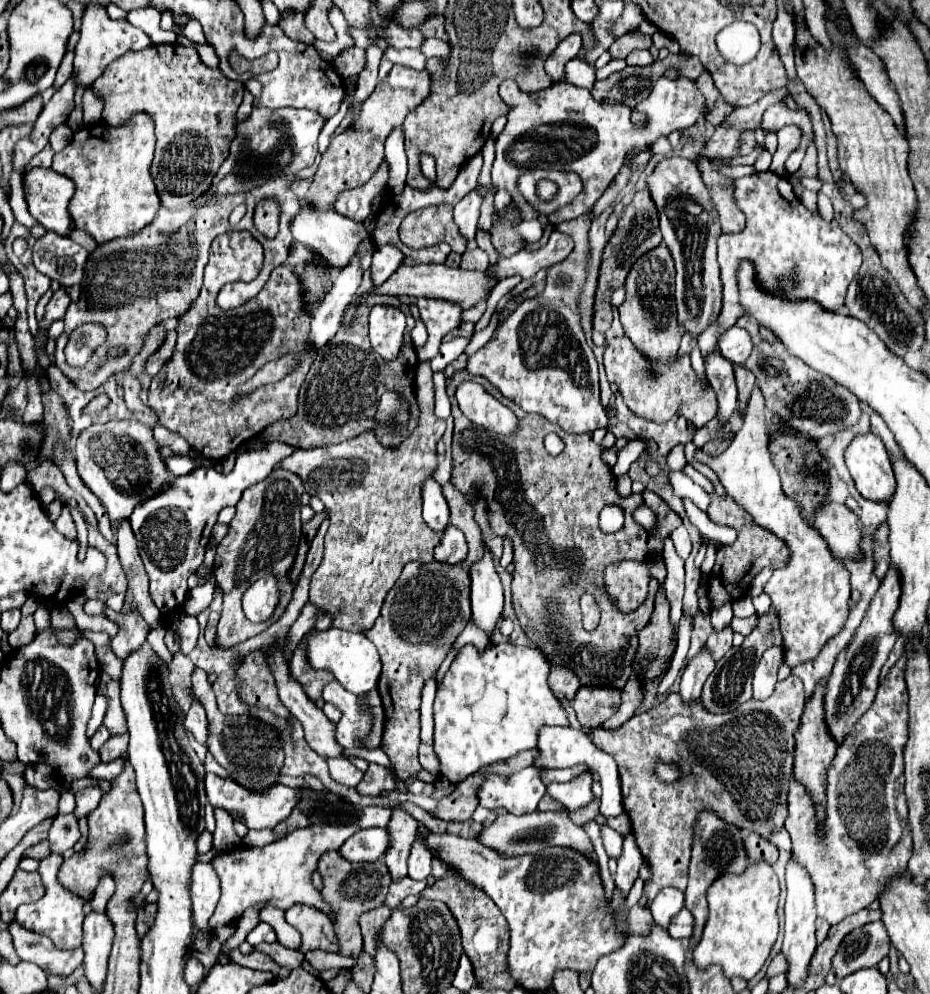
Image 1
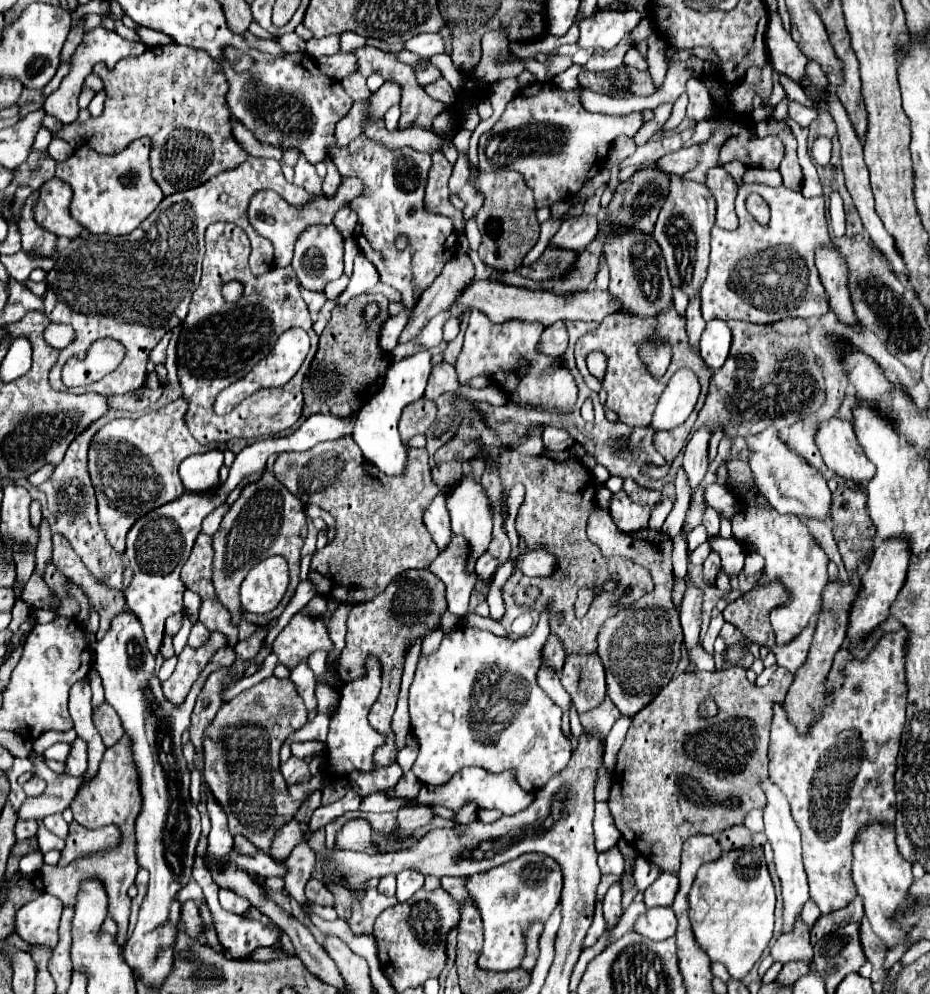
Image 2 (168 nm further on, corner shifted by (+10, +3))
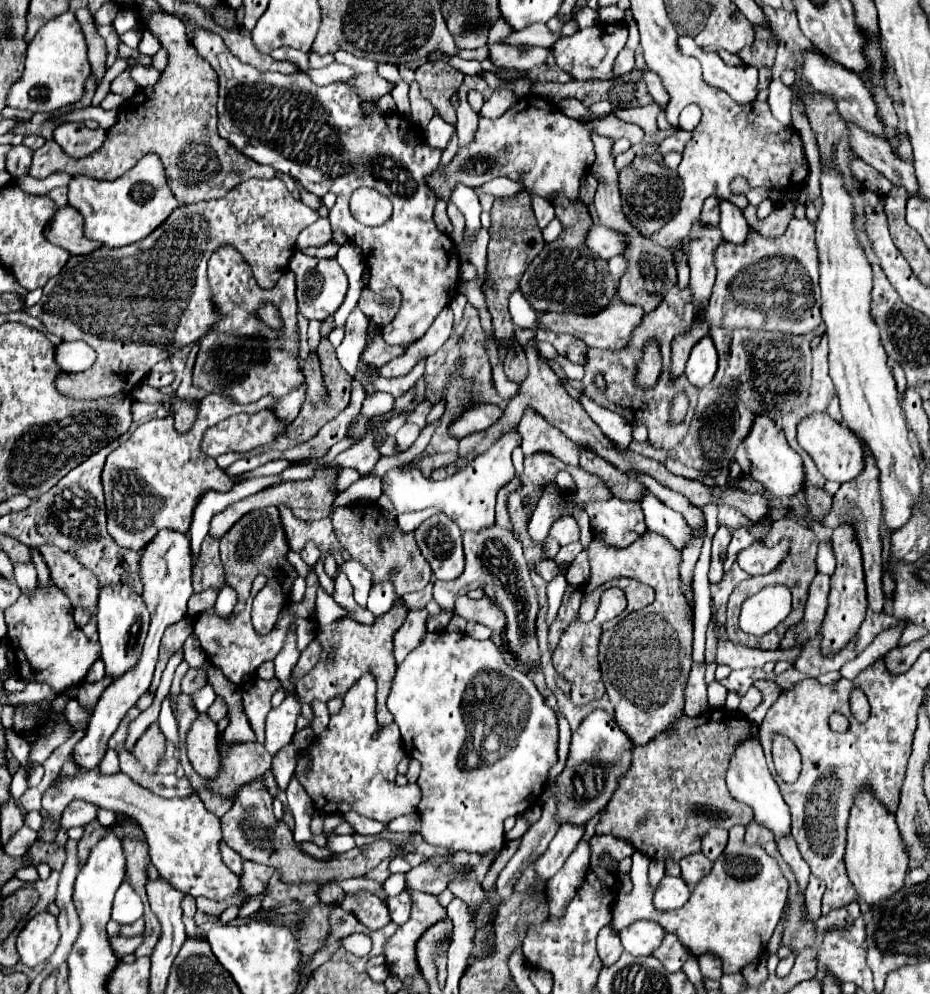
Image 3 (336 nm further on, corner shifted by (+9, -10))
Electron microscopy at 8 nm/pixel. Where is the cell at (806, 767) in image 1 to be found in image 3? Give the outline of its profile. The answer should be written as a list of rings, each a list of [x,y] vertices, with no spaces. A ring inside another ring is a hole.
[[[840,524],[838,528],[834,528],[832,534],[832,546],[836,552],[836,572],[830,578],[830,596],[828,596],[828,610],[826,610],[826,618],[822,622],[822,650],[826,654],[838,652],[842,650],[848,640],[858,632],[864,616],[866,616],[866,586],[864,586],[864,570],[862,570],[862,552],[860,552],[860,544],[858,538],[854,534],[854,528],[850,524]]]

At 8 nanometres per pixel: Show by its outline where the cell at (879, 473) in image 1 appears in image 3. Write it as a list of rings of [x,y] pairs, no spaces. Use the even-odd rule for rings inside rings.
[[[814,412],[800,420],[798,424],[798,444],[804,452],[810,454],[816,468],[824,474],[826,480],[834,482],[848,482],[864,468],[864,456],[862,446],[858,444],[858,438],[840,422],[834,422],[826,412]]]

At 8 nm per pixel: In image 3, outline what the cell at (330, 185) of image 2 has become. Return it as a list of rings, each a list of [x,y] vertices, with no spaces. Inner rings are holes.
[[[328,218],[316,220],[312,226],[308,226],[300,236],[298,236],[298,248],[308,248],[308,246],[324,246],[332,240],[332,230]]]

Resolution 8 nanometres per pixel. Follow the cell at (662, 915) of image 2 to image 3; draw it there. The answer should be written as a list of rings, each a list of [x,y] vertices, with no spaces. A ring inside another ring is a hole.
[[[638,920],[620,932],[620,942],[624,950],[632,956],[648,956],[658,948],[664,938],[664,930],[660,924]]]

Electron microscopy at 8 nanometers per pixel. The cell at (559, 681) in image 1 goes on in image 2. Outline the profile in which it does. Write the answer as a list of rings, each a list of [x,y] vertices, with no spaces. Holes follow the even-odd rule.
[[[551,635],[551,637],[547,639],[543,655],[545,655],[543,665],[545,665],[547,669],[551,669],[553,673],[559,673],[559,671],[563,669],[563,665],[565,665],[565,651],[563,651],[563,647],[561,647],[561,641],[559,641],[555,635]]]

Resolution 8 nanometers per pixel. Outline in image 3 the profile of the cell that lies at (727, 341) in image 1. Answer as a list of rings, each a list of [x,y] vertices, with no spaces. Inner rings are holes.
[[[704,336],[700,342],[696,342],[696,346],[690,352],[686,364],[686,378],[696,388],[702,388],[710,384],[710,380],[716,374],[716,368],[718,368],[718,354],[714,342],[710,340],[710,336]]]

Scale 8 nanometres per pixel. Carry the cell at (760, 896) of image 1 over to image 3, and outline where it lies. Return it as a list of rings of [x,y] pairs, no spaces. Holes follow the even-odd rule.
[[[746,826],[730,828],[726,850],[716,858],[712,872],[700,880],[688,904],[678,912],[660,912],[654,908],[648,880],[650,858],[642,852],[634,852],[630,870],[634,888],[628,894],[618,896],[614,902],[614,932],[620,932],[636,920],[652,920],[666,932],[676,934],[678,940],[696,956],[704,952],[720,956],[724,974],[740,972],[766,948],[788,896],[788,880],[784,878],[778,862],[768,856],[762,846],[748,846],[744,842],[744,830]]]

